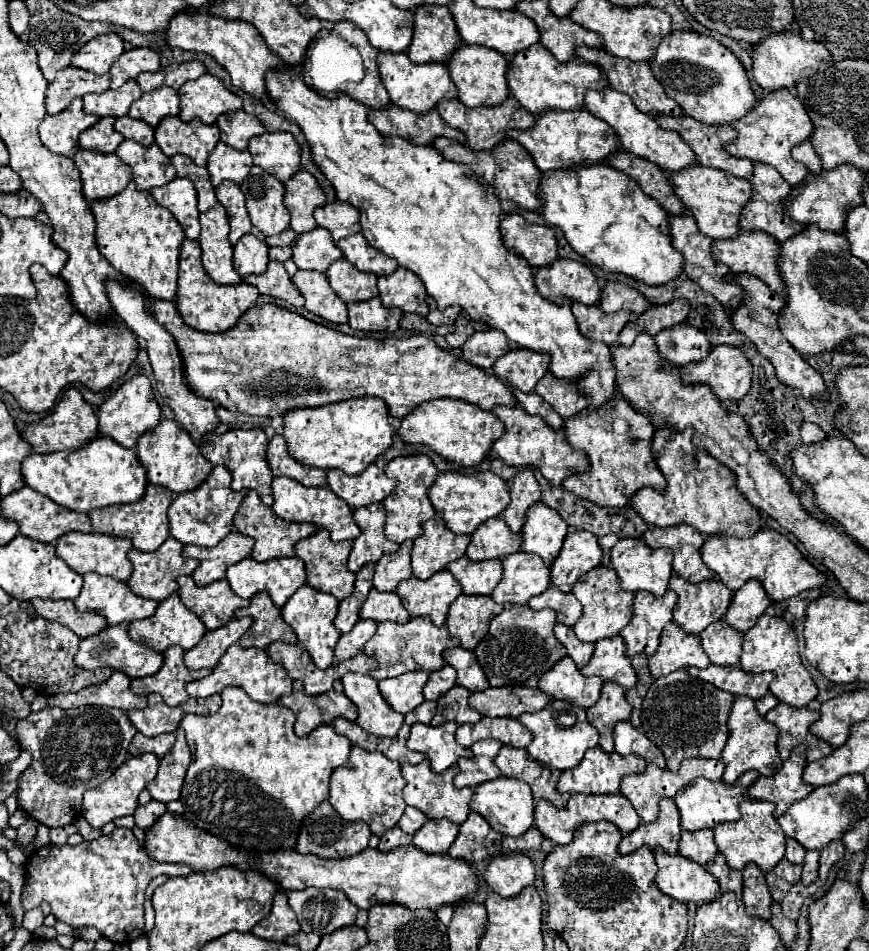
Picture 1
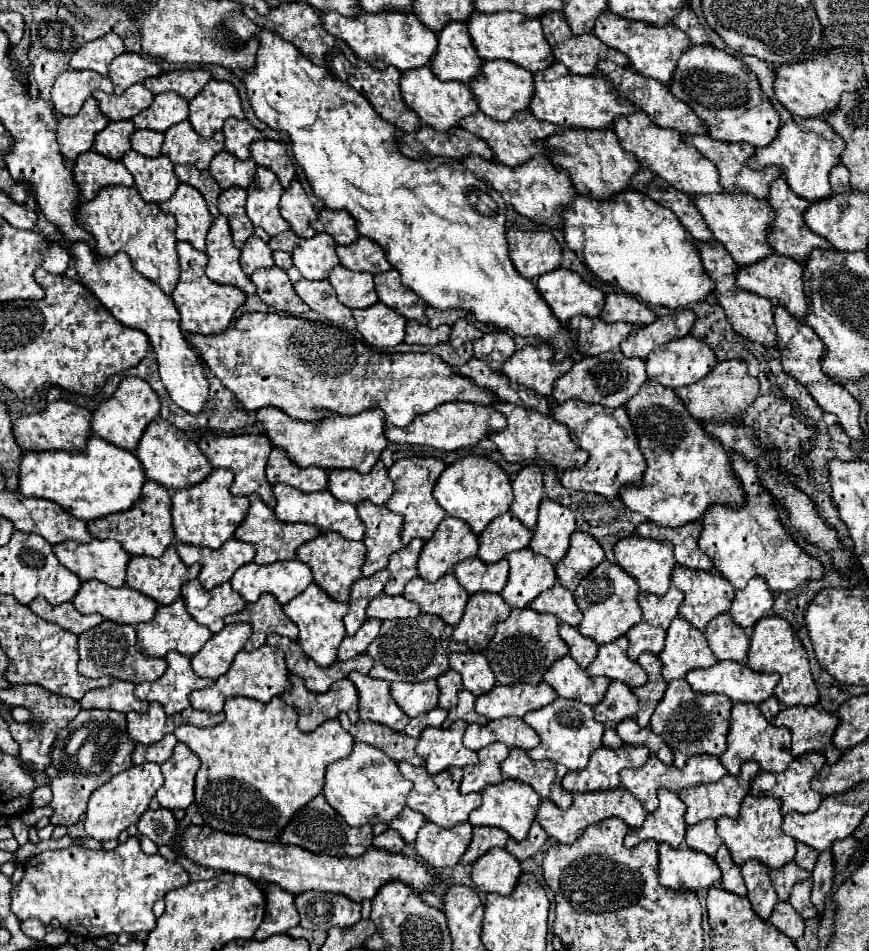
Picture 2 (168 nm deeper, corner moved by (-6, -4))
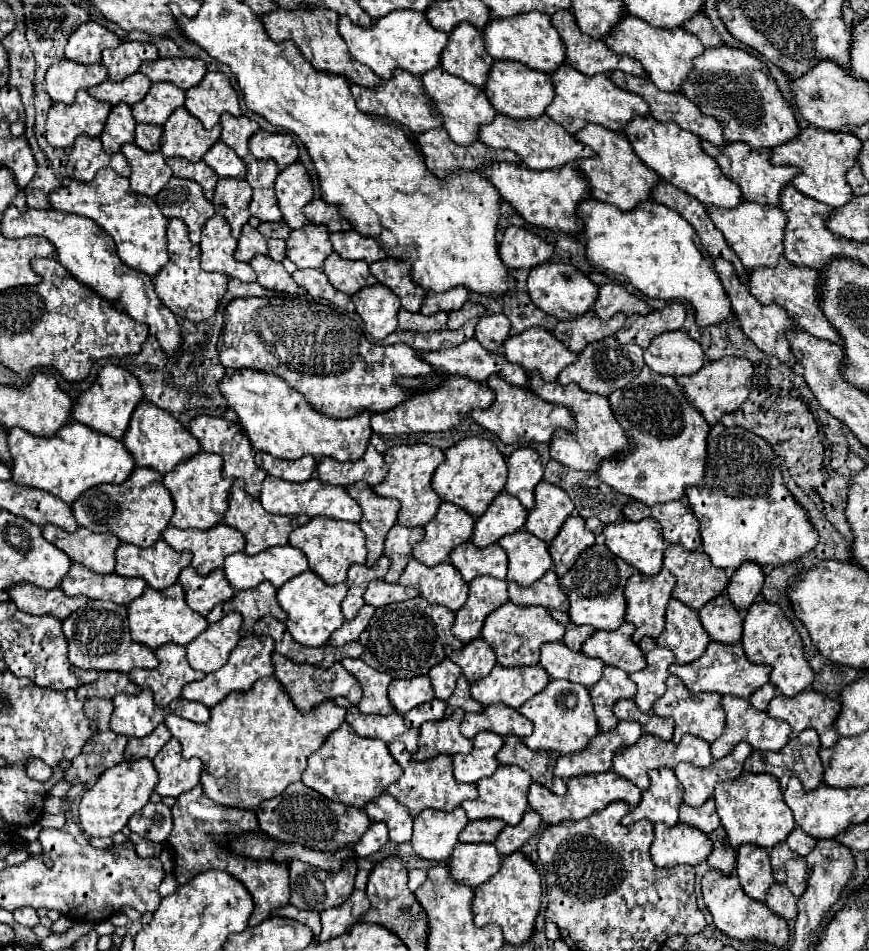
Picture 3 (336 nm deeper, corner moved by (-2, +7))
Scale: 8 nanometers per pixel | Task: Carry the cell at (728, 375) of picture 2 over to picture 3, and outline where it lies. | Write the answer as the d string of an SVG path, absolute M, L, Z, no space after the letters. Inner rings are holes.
M723 357L719 361L705 363L697 373L689 377L677 377L677 383L687 395L687 401L705 417L705 421L709 425L715 425L721 421L725 413L733 413L747 399L751 391L751 377L753 377L751 361L741 357Z

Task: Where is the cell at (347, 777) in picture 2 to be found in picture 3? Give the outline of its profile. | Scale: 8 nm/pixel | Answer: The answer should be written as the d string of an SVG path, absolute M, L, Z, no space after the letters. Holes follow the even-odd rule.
M347 723L339 725L339 729L335 729L335 733L331 733L331 737L327 737L327 741L323 741L315 753L311 753L307 763L309 765L301 777L307 787L331 801L353 807L363 807L373 797L381 795L387 785L391 785L395 777L401 775L399 763L391 757L387 743L379 739L363 739Z

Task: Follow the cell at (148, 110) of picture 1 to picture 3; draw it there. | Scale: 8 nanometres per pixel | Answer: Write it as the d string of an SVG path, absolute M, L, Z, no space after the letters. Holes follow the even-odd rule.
M153 83L143 101L133 107L137 123L163 125L169 113L185 103L185 91L175 89L171 83Z

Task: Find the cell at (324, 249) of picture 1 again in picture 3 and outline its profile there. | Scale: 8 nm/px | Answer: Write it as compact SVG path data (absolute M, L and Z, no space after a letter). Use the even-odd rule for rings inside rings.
M305 225L287 239L287 257L299 267L321 267L333 251L325 225Z

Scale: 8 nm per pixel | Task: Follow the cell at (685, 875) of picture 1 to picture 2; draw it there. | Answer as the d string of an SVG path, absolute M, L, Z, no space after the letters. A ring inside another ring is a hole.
M669 844L659 846L659 882L667 890L709 890L711 886L719 886L721 870L717 862L703 852L691 852L691 848L671 848Z

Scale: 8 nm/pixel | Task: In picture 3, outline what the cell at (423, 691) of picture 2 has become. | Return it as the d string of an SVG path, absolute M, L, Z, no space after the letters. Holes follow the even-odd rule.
M427 675L413 679L395 679L389 685L389 701L397 713L407 713L409 709L435 699L431 681Z

